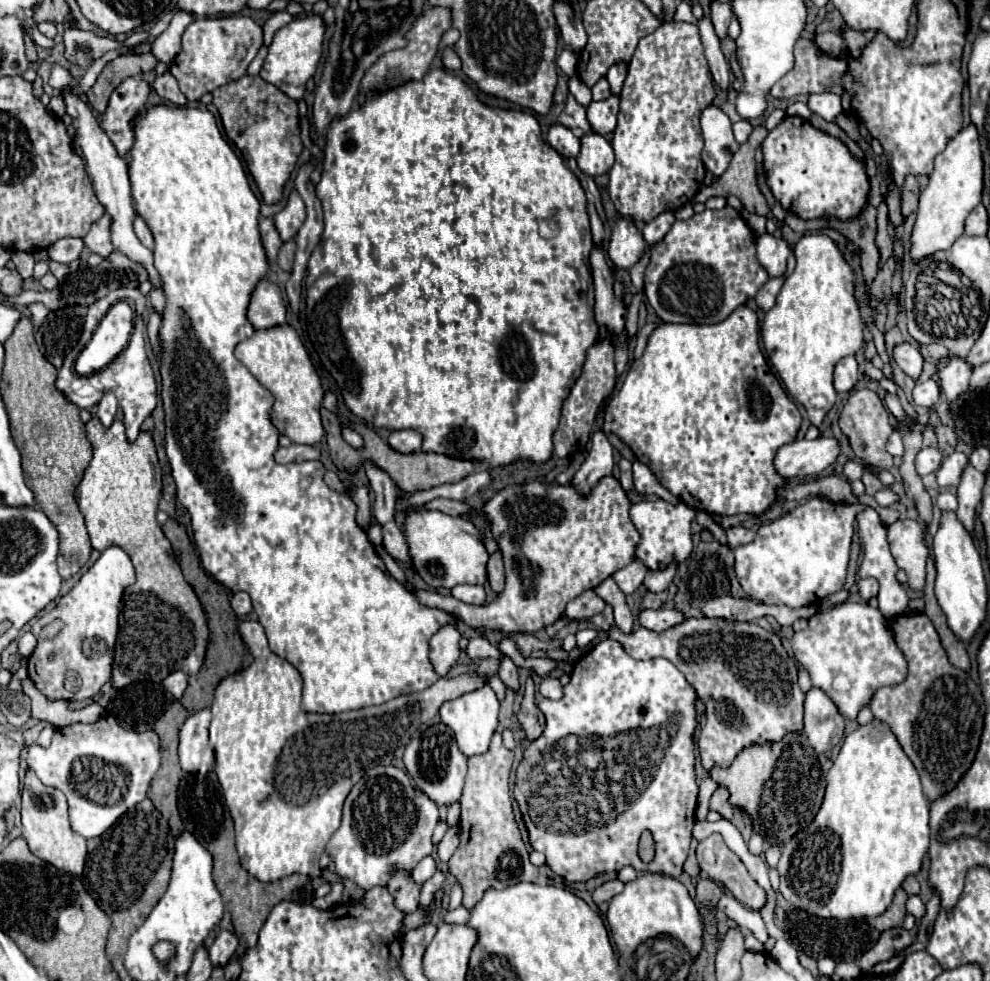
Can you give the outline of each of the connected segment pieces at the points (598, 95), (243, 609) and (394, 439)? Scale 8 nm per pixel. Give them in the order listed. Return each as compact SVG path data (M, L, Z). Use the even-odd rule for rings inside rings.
M601 77L595 85L593 85L593 99L595 101L601 101L601 99L607 99L607 95L611 95L611 89L609 89L609 83L605 77Z
M235 593L233 597L231 597L231 607L233 607L233 611L241 617L241 615L247 615L249 611L251 611L251 597L247 595L247 593Z
M399 429L399 431L391 431L387 443L399 451L399 453L413 453L421 449L421 433L415 429Z

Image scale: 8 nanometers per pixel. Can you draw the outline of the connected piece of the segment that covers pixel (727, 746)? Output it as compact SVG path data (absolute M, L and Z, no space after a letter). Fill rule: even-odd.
M685 619L683 623L655 633L651 629L639 627L633 633L621 633L617 627L611 627L609 637L619 639L625 651L635 659L665 657L669 659L691 683L697 697L705 705L705 725L699 735L699 753L703 769L711 771L713 765L731 767L735 757L749 745L779 743L787 733L803 731L803 699L805 693L797 683L797 661L791 659L781 643L781 637L773 631L765 631L757 623L739 623L727 619Z

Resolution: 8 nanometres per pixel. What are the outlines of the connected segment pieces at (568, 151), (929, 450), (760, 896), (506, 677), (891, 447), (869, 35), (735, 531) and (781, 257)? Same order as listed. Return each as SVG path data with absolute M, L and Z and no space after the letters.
M553 125L547 133L547 143L549 147L553 147L559 155L563 157L577 157L579 153L579 139L575 137L575 133L563 125Z
M923 447L917 453L915 469L923 477L923 475L929 475L929 473L935 473L941 467L941 461L943 461L943 455L941 455L939 449L935 449L935 447Z
M719 833L699 841L697 863L707 877L723 883L723 887L729 889L743 905L755 911L765 905L765 891L749 877L743 861L725 845Z
M503 657L501 659L501 663L499 663L499 677L503 679L503 683L507 685L507 687L511 687L511 689L515 689L517 691L517 687L519 687L519 679L517 679L517 667L515 667L515 663L511 661L511 657Z
M893 431L893 435L889 437L889 441L887 441L887 451L891 453L891 455L903 455L903 439L901 439L901 433L899 431Z
M845 23L841 25L839 31L841 31L841 37L843 37L845 45L847 45L849 51L853 53L853 57L859 55L861 47L863 47L865 43L869 43L869 41L873 39L873 35L875 35L875 31L871 31L871 29L867 29L867 31L855 31L855 29L849 29Z
M737 525L737 527L729 527L727 529L727 543L729 543L731 549L735 549L739 545L747 545L753 539L755 539L755 533L751 529L747 529L747 527Z
M771 233L757 237L757 259L767 269L769 275L783 275L789 253L791 247L783 237Z

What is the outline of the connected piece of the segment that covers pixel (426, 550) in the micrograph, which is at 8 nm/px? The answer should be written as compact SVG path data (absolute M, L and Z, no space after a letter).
M417 509L407 513L405 521L405 537L409 543L409 553L413 559L415 571L423 577L423 581L431 587L447 587L455 585L485 585L487 581L487 549L483 545L479 529L463 517L445 515L441 511L425 511Z

